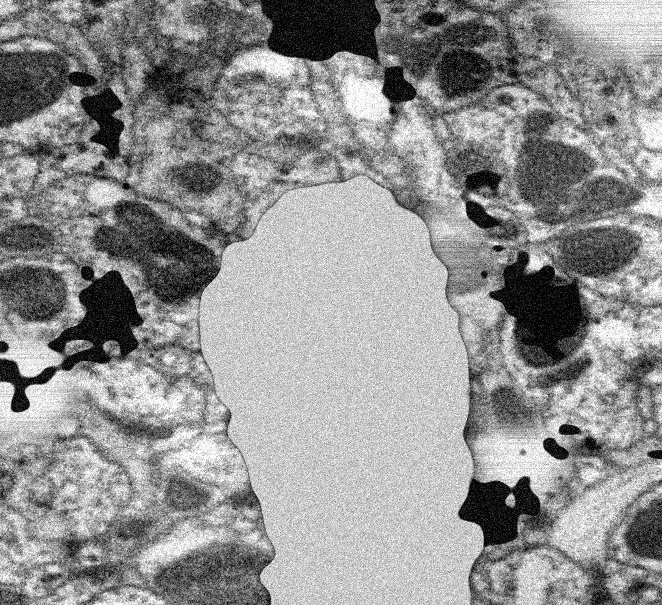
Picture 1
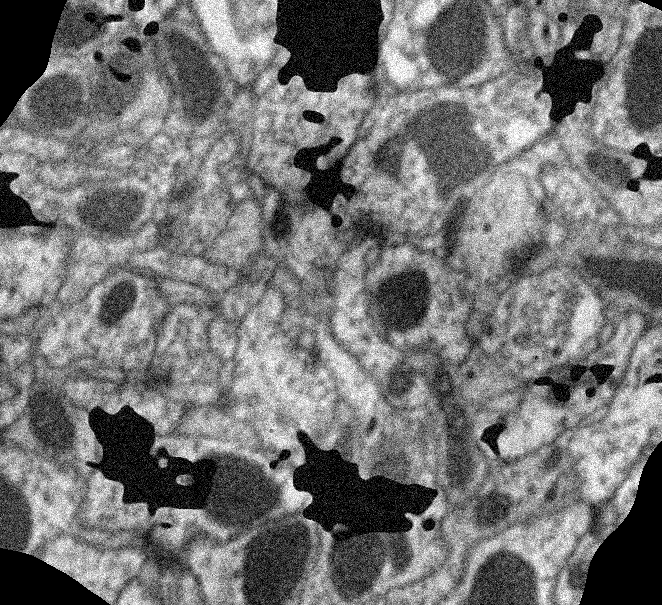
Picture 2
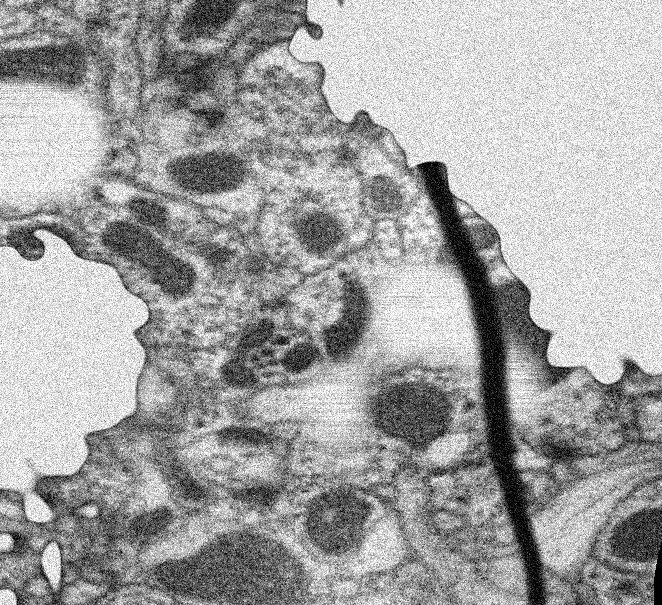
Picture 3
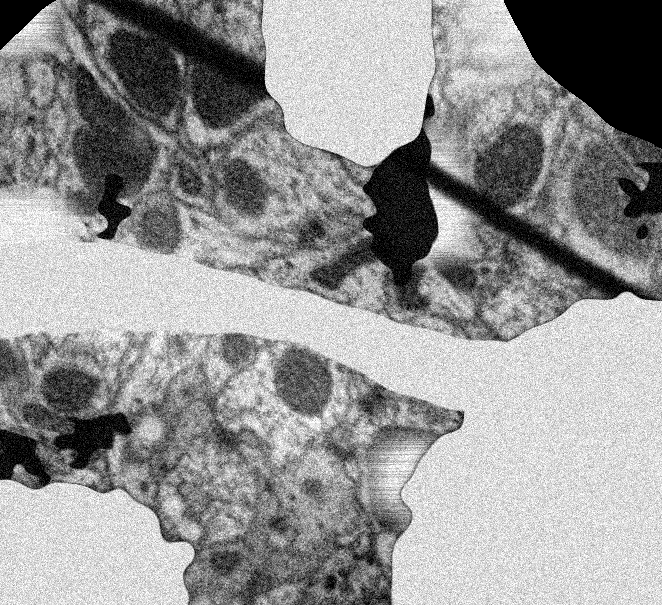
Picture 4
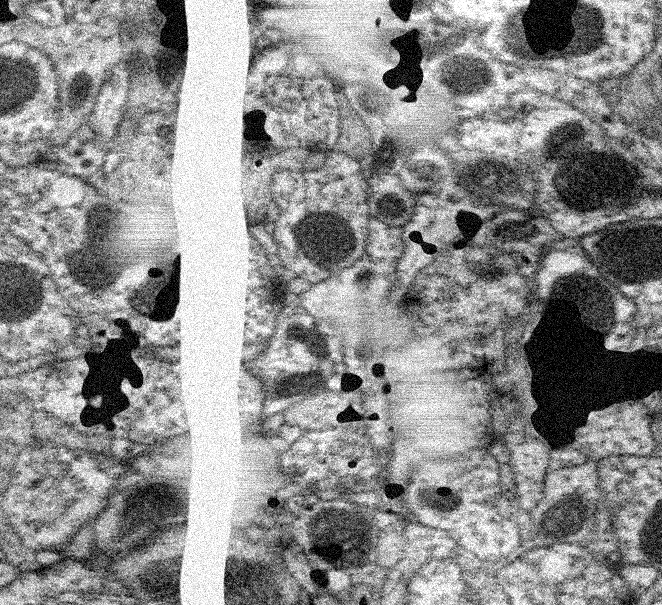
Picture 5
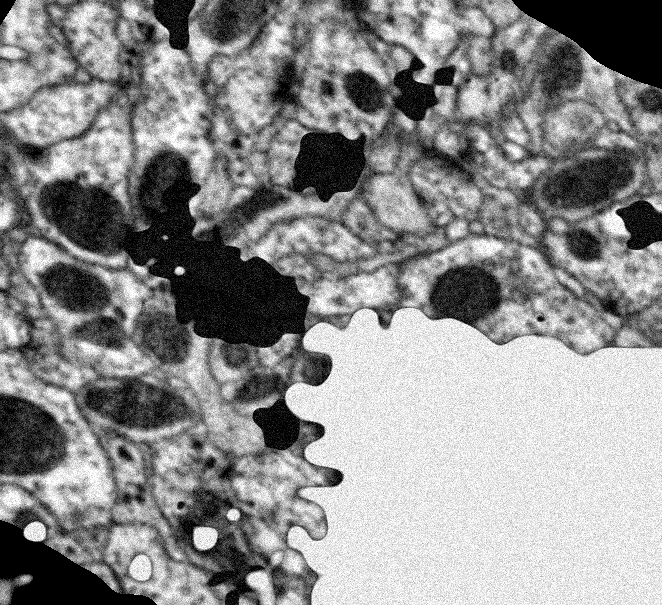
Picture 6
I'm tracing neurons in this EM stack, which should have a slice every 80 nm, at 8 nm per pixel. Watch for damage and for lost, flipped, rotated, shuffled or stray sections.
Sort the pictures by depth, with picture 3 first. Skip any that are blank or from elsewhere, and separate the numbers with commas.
3, 1, 4, 5, 2, 6

